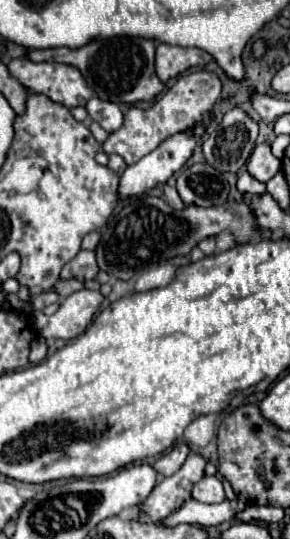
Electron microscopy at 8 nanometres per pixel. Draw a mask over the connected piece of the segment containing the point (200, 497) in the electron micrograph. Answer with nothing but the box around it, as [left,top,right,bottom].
[192,475,224,503]

